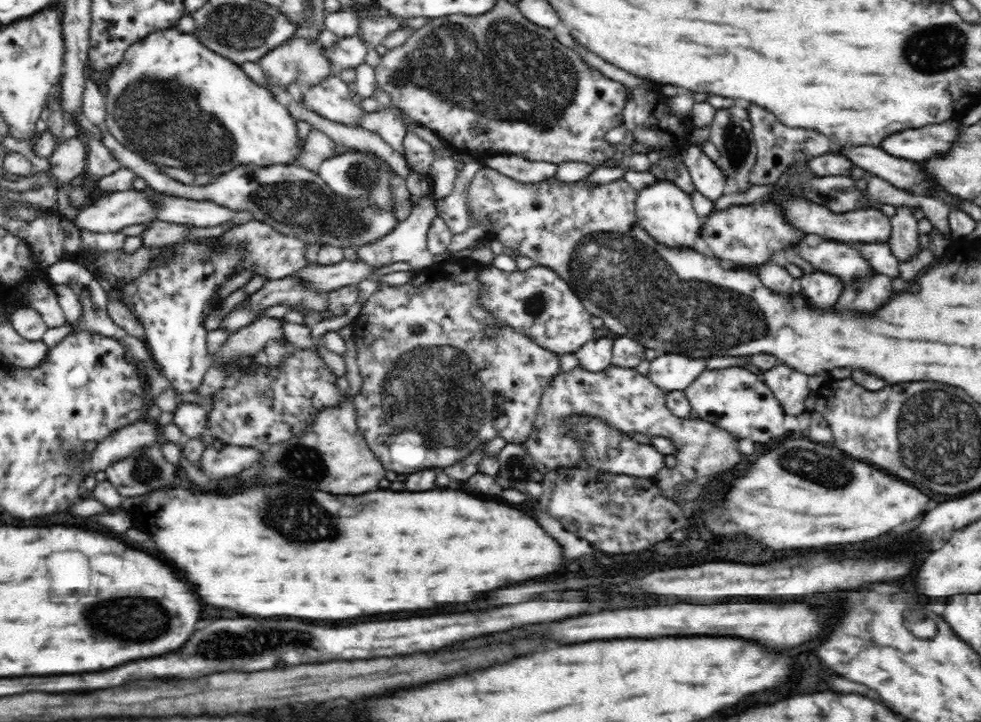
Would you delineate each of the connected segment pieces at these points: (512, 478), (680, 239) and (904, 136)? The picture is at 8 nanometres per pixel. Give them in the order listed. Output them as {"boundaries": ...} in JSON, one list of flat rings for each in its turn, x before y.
{"boundaries":[[[506,443,497,457,499,471,494,477,502,490,515,488,526,493,527,486,540,476,533,457,522,443]],[[657,180,637,194,635,213,638,224,660,244,669,248,692,249,700,235,702,222,700,215,694,210,690,194,684,192,681,186,670,181]],[[953,122,940,126,908,129,884,137,879,146,884,152,898,158,922,162,930,156,943,155,950,150,954,137,959,135]]]}

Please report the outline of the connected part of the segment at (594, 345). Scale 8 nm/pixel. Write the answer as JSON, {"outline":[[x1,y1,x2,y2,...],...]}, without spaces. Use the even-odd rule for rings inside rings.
{"outline":[[607,334,602,338,584,343,575,353,578,358,578,365,590,372,598,372,608,368,612,365,614,342,614,336]]}

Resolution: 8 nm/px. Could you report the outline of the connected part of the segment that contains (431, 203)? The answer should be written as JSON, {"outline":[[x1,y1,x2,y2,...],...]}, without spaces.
{"outline":[[432,195,415,199,410,212,406,213,388,234,356,249,358,258,368,265,372,265,374,269,393,262,407,262,411,269,426,271,433,264,432,254,426,248,426,234,432,220,439,216,435,203,436,199]]}

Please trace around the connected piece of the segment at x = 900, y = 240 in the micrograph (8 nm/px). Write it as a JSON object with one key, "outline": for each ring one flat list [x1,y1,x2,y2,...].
{"outline":[[898,206,893,209,892,235,887,243,899,262,910,262,919,253,918,221,910,206]]}

